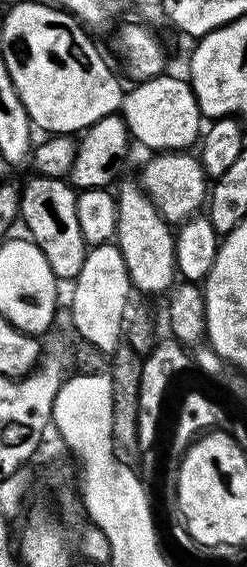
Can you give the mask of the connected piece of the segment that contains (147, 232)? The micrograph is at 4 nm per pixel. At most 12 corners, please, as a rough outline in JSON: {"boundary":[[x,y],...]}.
{"boundary":[[138,179],[118,185],[117,243],[136,293],[177,280],[172,225]]}

